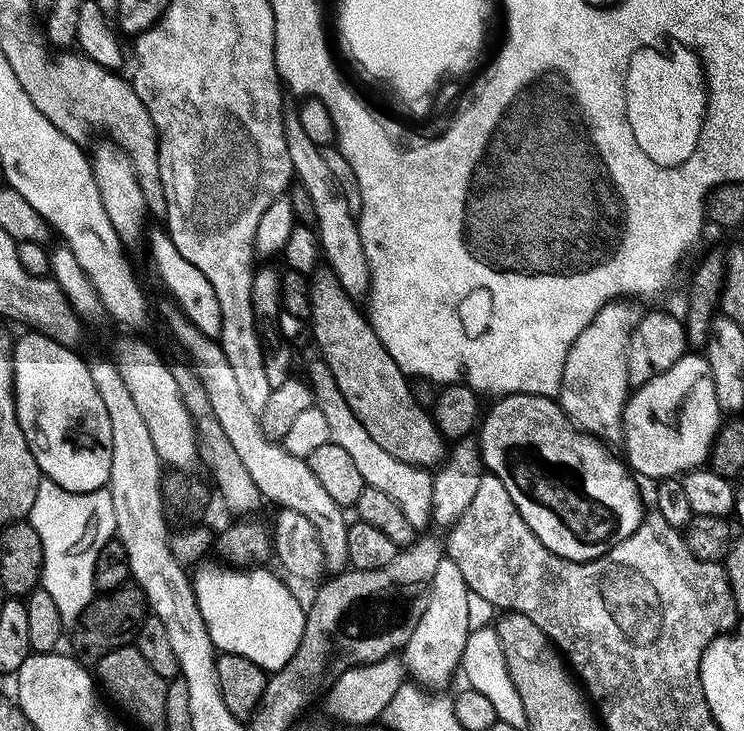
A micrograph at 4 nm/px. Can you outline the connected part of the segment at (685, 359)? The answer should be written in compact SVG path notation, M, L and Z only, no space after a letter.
M686 354L662 374L658 374L629 395L624 407L623 455L641 477L649 476L652 482L663 477L679 477L703 465L713 455L717 432L722 425L718 394L714 394L714 374L710 374L708 357L703 354Z

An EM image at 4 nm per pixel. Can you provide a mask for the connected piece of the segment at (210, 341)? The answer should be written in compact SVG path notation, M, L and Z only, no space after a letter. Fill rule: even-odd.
M168 302L164 308L164 320L168 323L168 328L172 331L172 336L192 355L191 363L198 369L199 378L203 381L204 387L208 391L209 408L208 412L212 413L214 418L221 424L223 433L229 438L230 443L234 446L235 453L239 455L239 460L246 466L247 473L253 478L257 490L260 491L261 497L265 501L276 504L277 509L289 508L298 514L306 514L310 518L310 526L318 534L318 542L322 546L325 565L332 570L340 570L348 564L348 551L346 550L346 534L348 533L349 521L344 520L345 509L326 490L318 483L318 478L314 478L314 470L310 470L307 460L298 458L284 449L283 443L277 442L273 437L267 436L260 428L260 418L257 413L250 410L250 406L244 398L242 392L238 390L238 382L234 379L234 369L230 367L230 362L226 362L226 354L220 348L219 343L213 337L202 334L198 326L194 326L184 317L184 313L176 307L175 303Z

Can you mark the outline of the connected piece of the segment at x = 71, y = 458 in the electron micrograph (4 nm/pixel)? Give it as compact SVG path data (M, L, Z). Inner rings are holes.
M28 330L23 334L25 336L21 340L19 337L12 346L12 392L16 396L18 422L41 473L71 492L93 492L105 487L112 461L110 418L90 378L86 360L79 356L79 351L62 346L41 332Z

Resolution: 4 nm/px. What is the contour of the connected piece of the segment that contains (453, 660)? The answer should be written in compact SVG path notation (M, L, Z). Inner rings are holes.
M442 558L428 591L426 610L422 618L418 618L418 626L414 626L402 649L407 675L425 689L443 689L440 687L451 678L452 671L461 667L469 634L469 616L466 611L468 592L468 583L466 578L462 578L462 570L458 570L458 565L452 560Z

